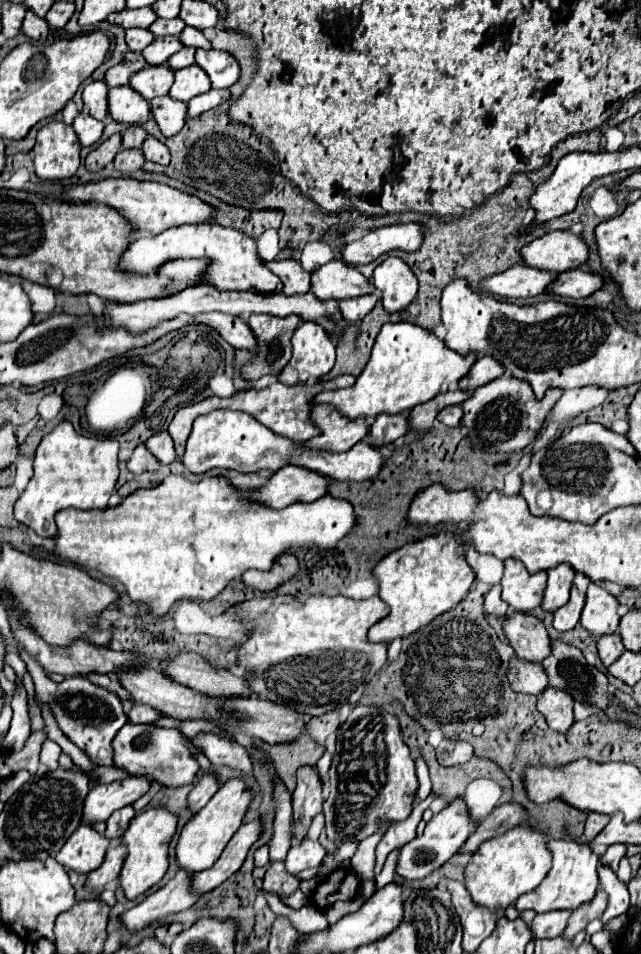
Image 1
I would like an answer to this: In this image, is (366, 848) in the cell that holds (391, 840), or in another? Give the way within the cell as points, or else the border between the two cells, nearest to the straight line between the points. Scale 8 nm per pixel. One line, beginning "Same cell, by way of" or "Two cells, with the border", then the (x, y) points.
Two cells, with the border (375, 873), (374, 868), (376, 846), (380, 843), (380, 840), (382, 839), (384, 832), (386, 832), (388, 826), (390, 826), (391, 823)

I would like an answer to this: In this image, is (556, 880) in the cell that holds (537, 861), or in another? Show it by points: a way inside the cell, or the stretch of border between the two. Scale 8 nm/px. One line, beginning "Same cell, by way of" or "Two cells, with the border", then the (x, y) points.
Two cells, with the border (515, 905), (520, 896), (534, 890), (550, 872), (553, 856), (548, 848), (549, 839)

